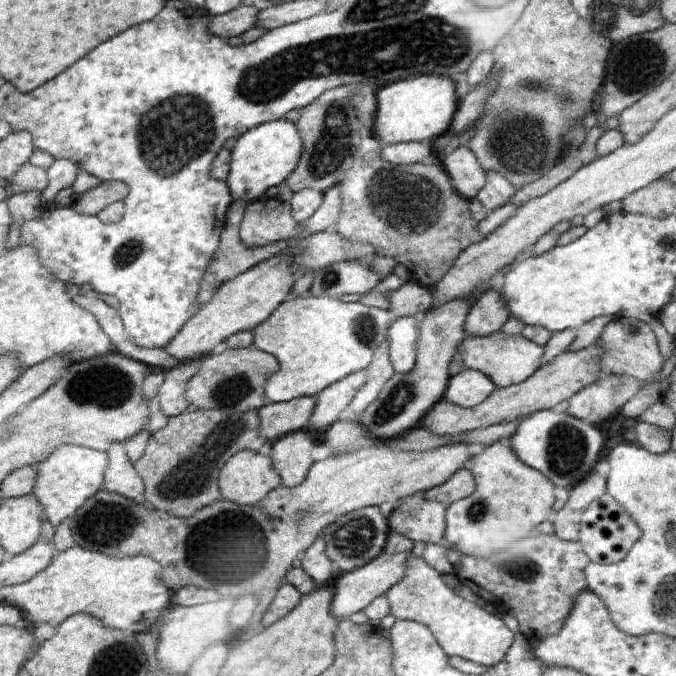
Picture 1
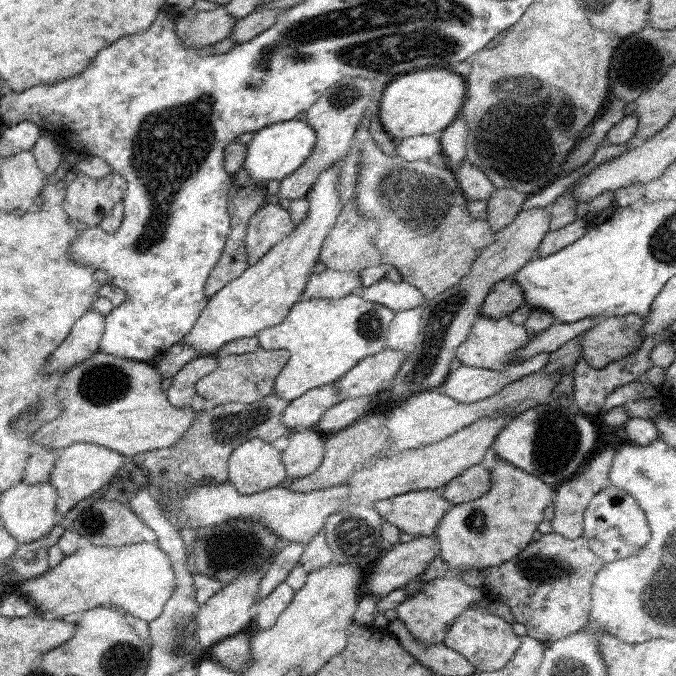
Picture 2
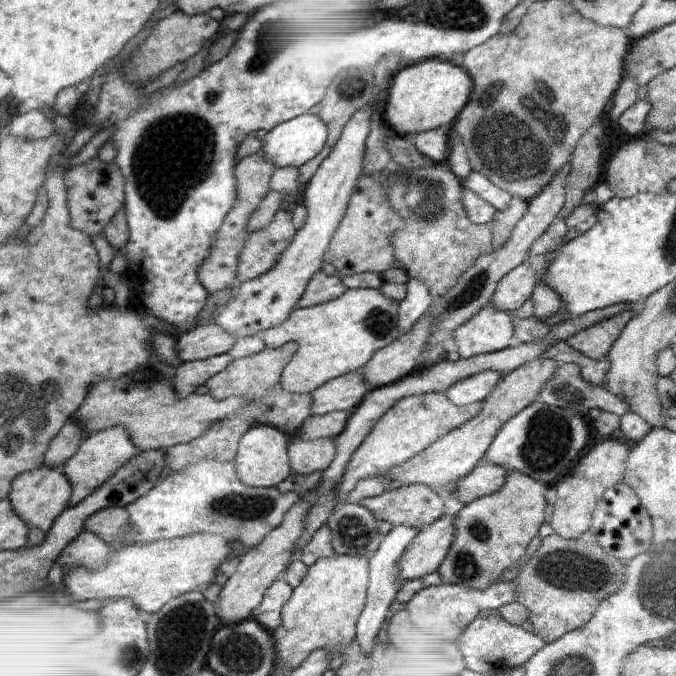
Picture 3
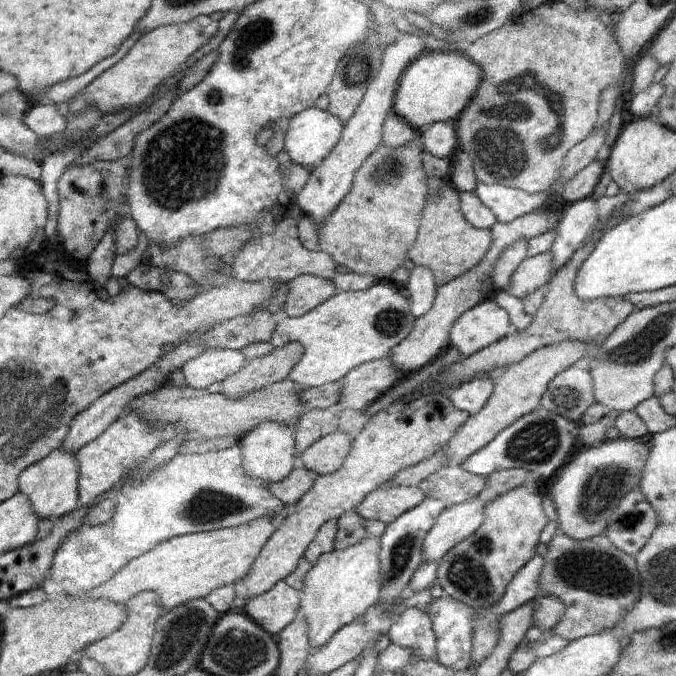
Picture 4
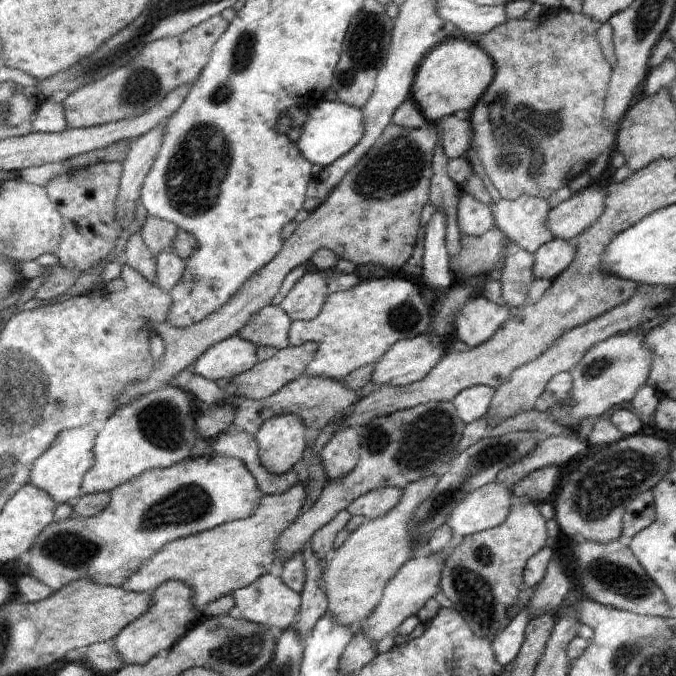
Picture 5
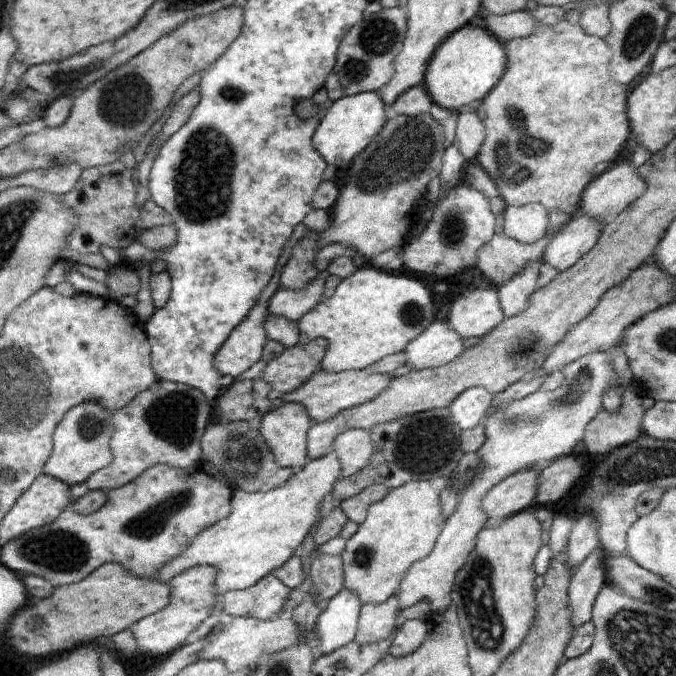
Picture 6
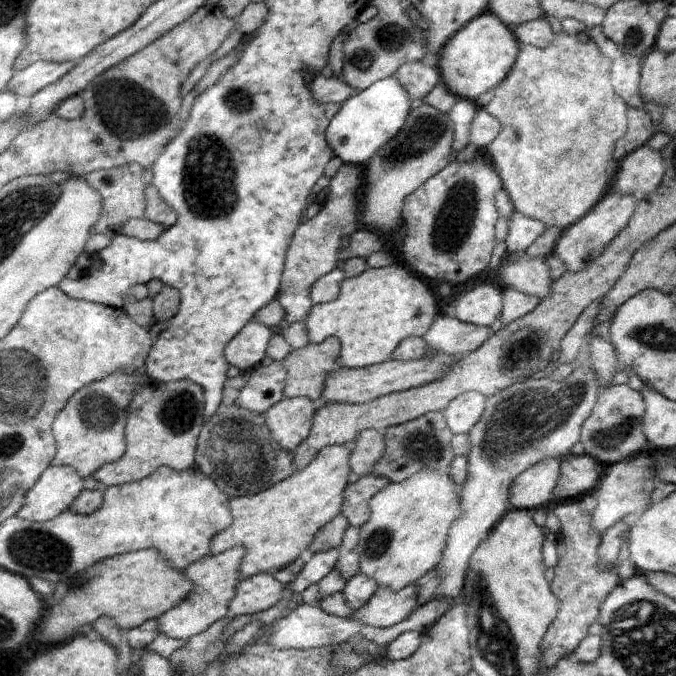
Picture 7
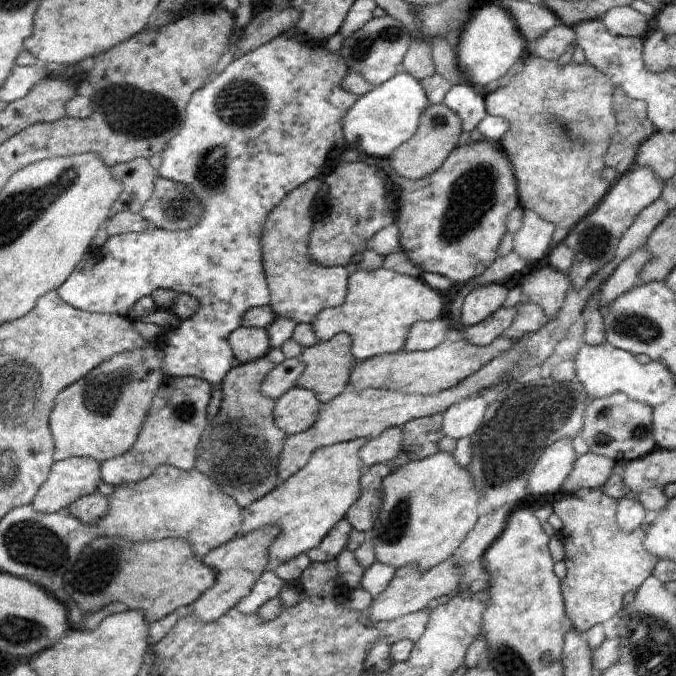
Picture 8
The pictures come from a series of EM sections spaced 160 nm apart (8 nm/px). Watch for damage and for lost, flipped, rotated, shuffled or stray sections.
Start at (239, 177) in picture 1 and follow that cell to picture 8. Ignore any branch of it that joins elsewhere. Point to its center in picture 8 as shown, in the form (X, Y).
(382, 120)

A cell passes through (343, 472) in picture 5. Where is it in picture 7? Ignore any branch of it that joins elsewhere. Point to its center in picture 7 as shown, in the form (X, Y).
(368, 449)

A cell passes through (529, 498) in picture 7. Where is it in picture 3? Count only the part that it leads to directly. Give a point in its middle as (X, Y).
(426, 553)

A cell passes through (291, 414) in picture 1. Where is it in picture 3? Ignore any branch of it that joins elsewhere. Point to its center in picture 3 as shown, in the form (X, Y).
(344, 394)

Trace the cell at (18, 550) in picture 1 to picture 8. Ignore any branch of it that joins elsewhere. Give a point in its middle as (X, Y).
(100, 418)

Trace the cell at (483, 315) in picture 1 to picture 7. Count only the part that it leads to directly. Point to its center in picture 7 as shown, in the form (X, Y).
(578, 246)

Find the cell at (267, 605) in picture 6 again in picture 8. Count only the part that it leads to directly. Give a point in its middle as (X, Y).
(269, 587)

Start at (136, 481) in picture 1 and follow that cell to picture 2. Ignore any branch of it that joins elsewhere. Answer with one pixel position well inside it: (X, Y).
(174, 641)

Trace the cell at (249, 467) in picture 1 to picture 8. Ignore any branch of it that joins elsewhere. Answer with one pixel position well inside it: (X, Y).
(296, 412)

